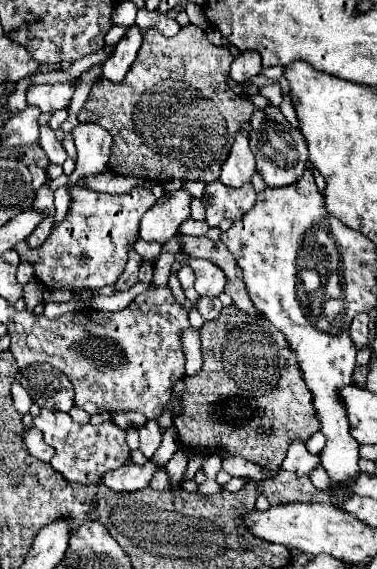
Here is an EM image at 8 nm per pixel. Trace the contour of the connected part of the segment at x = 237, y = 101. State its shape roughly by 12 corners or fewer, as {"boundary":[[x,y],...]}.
{"boundary":[[189,24],[147,30],[79,122],[109,170],[217,180],[255,110],[233,54]]}

